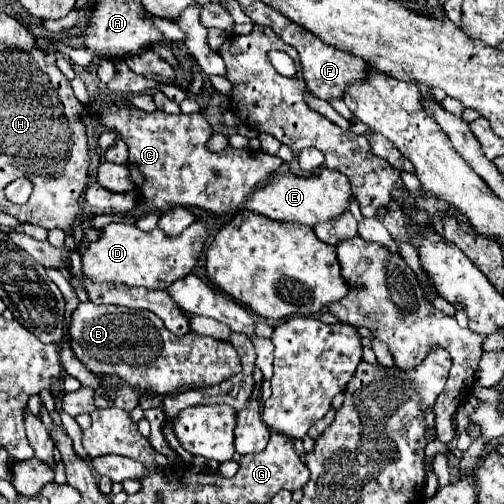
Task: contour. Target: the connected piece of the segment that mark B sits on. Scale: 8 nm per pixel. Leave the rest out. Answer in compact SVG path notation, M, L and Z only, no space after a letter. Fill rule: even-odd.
M81 302L71 314L71 350L97 376L117 376L141 396L163 396L179 388L215 386L241 372L237 350L211 336L175 336L145 310Z

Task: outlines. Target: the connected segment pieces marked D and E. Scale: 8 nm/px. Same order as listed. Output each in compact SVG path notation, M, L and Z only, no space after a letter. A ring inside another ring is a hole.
M113 222L99 230L99 238L89 242L87 250L81 256L83 276L97 284L125 284L125 286L141 286L147 290L163 290L173 280L187 276L205 246L207 228L203 222L193 222L177 240L169 240L159 228L151 232L139 230L135 224Z
M321 168L321 172L307 176L307 178L285 172L285 174L273 176L261 190L253 192L247 198L245 208L253 210L257 214L263 214L271 220L277 220L277 222L293 222L293 224L313 228L315 224L337 220L339 216L349 212L351 196L353 196L353 192L351 192L347 176L343 176L339 172Z

